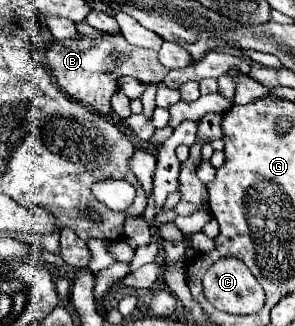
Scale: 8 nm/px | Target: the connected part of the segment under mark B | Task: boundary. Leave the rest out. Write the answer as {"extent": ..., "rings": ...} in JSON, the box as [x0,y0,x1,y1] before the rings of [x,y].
{"extent":[45,35,167,115],"rings":[[[79,35],[75,39],[67,41],[53,41],[45,49],[47,67],[51,69],[57,85],[73,99],[81,101],[87,107],[93,107],[99,115],[111,113],[111,98],[113,93],[119,91],[119,77],[129,75],[133,79],[139,79],[141,83],[159,83],[165,79],[167,71],[159,59],[157,53],[143,47],[133,47],[125,41],[123,35],[103,35],[103,37],[85,37]]]}

